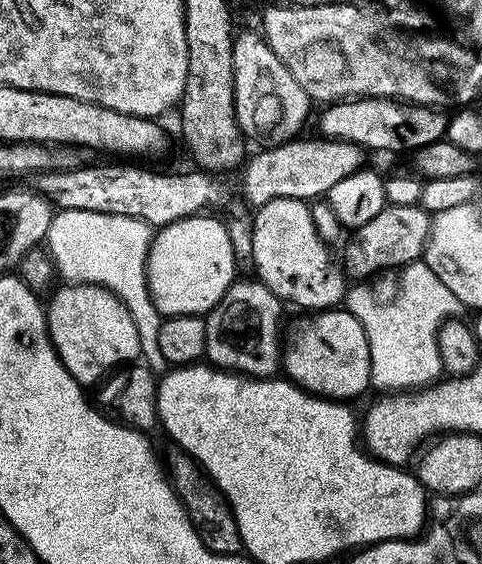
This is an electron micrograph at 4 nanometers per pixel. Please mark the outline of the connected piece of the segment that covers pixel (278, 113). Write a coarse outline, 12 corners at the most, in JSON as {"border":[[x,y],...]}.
{"border":[[259,31],[232,41],[245,137],[287,142],[308,120],[306,90]]}

